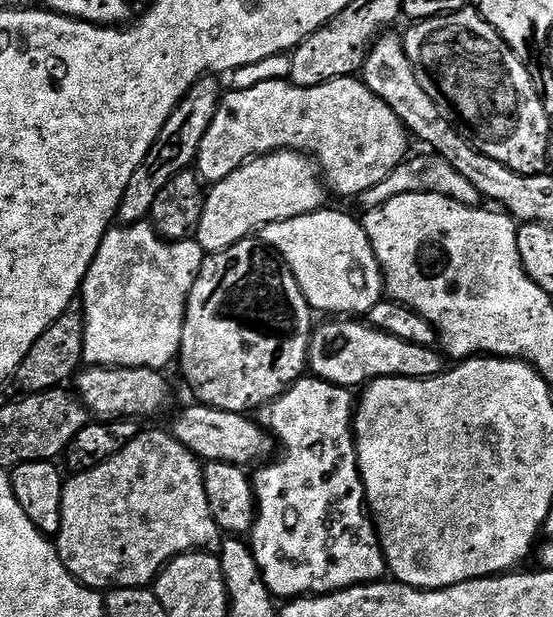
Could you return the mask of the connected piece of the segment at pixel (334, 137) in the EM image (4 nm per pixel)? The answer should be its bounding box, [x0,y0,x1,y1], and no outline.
[195,76,411,199]

